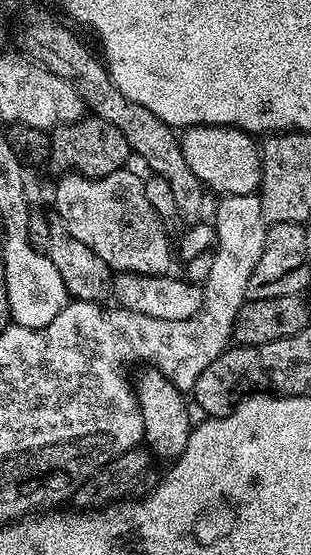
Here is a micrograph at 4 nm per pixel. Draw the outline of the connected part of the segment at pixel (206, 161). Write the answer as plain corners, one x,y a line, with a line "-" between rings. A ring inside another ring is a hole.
195,125
182,132
181,150
187,167
210,192
229,196
256,194
260,190
260,148
252,134
229,125

